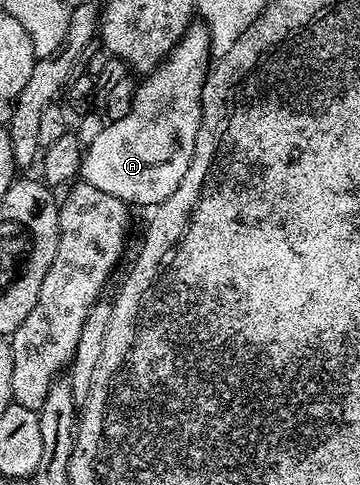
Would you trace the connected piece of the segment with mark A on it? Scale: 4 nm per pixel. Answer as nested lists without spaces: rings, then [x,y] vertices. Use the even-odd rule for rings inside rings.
[[[194,21],[186,29],[178,45],[174,45],[168,58],[139,80],[130,113],[126,113],[126,117],[121,119],[105,122],[102,133],[98,133],[98,137],[94,137],[94,141],[90,141],[84,147],[84,160],[80,162],[79,178],[94,185],[94,189],[102,189],[102,193],[110,193],[110,197],[118,197],[129,205],[137,203],[140,207],[155,209],[165,203],[170,193],[174,193],[174,189],[182,185],[186,169],[190,169],[202,121],[202,89],[212,62],[208,27],[202,21]]]

